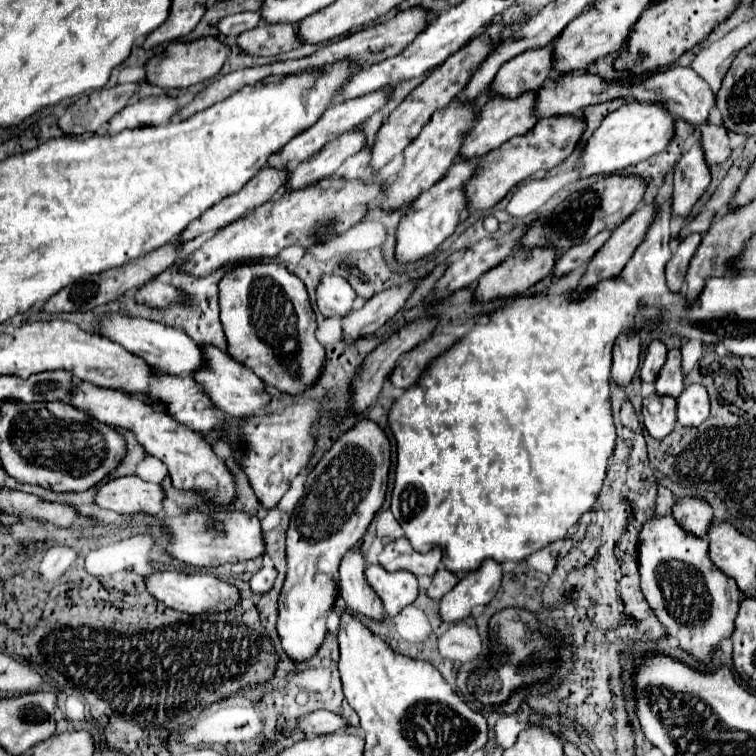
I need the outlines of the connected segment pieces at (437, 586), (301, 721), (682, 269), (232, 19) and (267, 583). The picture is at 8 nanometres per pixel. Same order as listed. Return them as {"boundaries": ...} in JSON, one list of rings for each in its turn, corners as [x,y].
{"boundaries":[[[[440,568],[436,574],[434,574],[434,580],[428,588],[428,598],[432,600],[440,600],[444,594],[448,594],[454,586],[458,584],[458,576],[452,574],[450,570],[446,568]]],[[[314,710],[310,714],[302,714],[298,718],[298,730],[306,736],[318,736],[318,734],[332,734],[338,730],[346,730],[346,722],[342,716],[332,714],[328,710]]],[[[690,234],[688,238],[684,238],[678,246],[678,250],[672,254],[672,258],[666,264],[666,284],[672,292],[680,292],[682,284],[684,284],[684,276],[688,270],[688,264],[700,244],[702,236],[700,234]]],[[[240,12],[234,16],[224,16],[218,20],[218,32],[224,36],[238,36],[250,28],[256,28],[260,22],[258,12]]],[[[260,568],[260,570],[252,576],[250,586],[252,586],[254,592],[260,592],[260,594],[262,594],[262,592],[268,592],[268,590],[272,588],[274,580],[276,580],[276,570],[274,570],[274,568]]]]}

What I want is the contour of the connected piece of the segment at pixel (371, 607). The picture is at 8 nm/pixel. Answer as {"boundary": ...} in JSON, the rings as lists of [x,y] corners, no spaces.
{"boundary":[[[352,548],[344,554],[338,568],[338,596],[346,606],[360,616],[382,620],[384,608],[378,594],[370,588],[366,576],[366,558],[360,548]]]}

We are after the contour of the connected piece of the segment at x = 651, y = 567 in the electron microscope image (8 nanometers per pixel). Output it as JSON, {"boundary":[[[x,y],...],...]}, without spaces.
{"boundary":[[[672,516],[652,518],[640,532],[640,578],[644,598],[666,628],[668,636],[674,636],[680,642],[680,648],[692,654],[698,662],[710,664],[714,652],[720,648],[720,642],[734,632],[734,618],[738,614],[742,594],[736,582],[724,576],[710,560],[708,540],[684,532]]]}

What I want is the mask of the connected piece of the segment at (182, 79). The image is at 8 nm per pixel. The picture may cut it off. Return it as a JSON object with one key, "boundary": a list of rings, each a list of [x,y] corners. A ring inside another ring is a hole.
{"boundary":[[[202,38],[202,40],[192,40],[192,42],[172,42],[168,48],[156,56],[152,56],[146,64],[146,82],[160,86],[160,88],[188,88],[204,80],[212,80],[226,58],[230,56],[232,48],[224,46],[218,38]]]}

